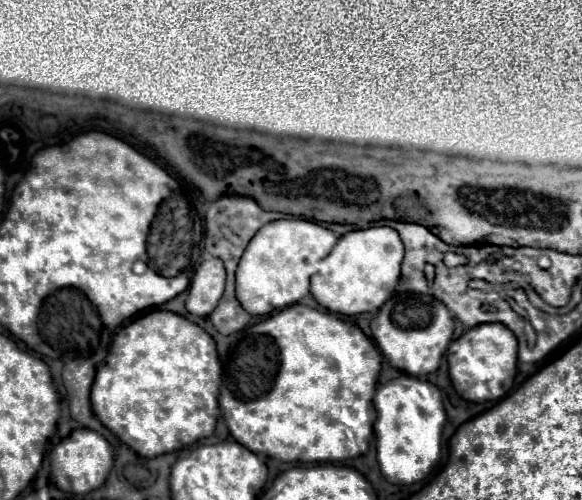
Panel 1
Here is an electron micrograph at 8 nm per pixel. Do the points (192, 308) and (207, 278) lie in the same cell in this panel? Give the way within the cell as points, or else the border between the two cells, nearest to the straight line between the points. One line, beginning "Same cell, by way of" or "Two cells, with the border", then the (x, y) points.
Same cell, by way of (198, 293)

